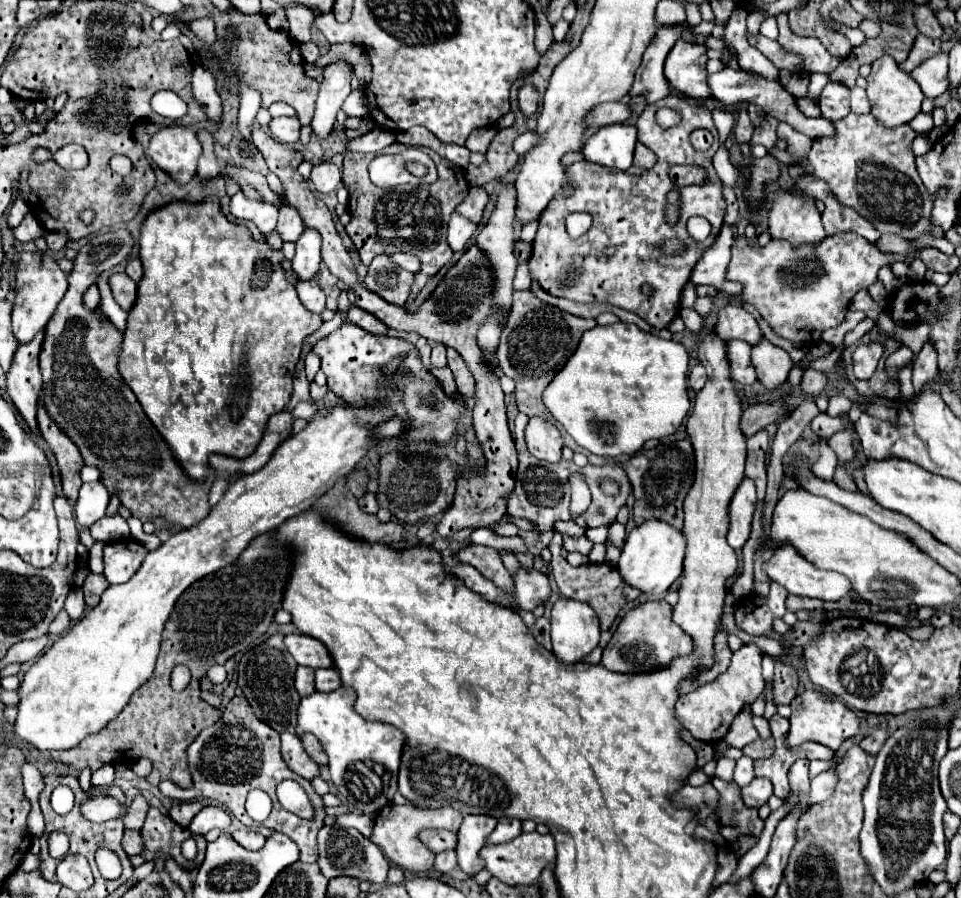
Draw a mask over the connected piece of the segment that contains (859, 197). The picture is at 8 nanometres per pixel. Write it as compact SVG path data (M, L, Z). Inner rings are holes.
M847 114L843 120L833 122L835 136L813 140L807 170L827 182L827 188L839 198L841 204L855 208L867 216L881 234L899 234L913 240L921 232L931 232L941 238L941 228L931 228L933 196L927 194L915 170L913 140L917 132L909 124L885 128L873 114Z

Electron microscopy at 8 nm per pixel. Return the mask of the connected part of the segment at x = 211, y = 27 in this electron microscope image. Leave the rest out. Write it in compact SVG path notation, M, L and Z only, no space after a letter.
M210 18L191 21L188 27L191 31L195 32L195 36L202 44L211 44L211 42L216 40L215 24Z

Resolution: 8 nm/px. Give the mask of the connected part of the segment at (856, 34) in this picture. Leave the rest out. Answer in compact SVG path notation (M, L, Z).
M841 26L839 30L851 40L851 46L853 46L853 48L865 42L865 34L863 34L859 28L847 28L847 26Z

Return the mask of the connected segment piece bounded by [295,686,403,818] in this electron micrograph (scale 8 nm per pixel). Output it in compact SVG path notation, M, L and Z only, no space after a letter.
M339 688L333 692L313 692L303 696L297 708L297 736L313 734L331 762L331 782L339 794L359 806L363 814L375 818L381 806L387 806L397 792L399 752L403 748L403 734L389 724L363 720L353 708L355 692Z

